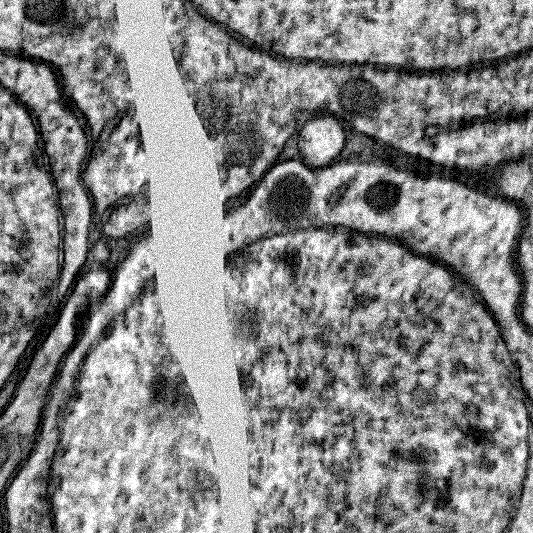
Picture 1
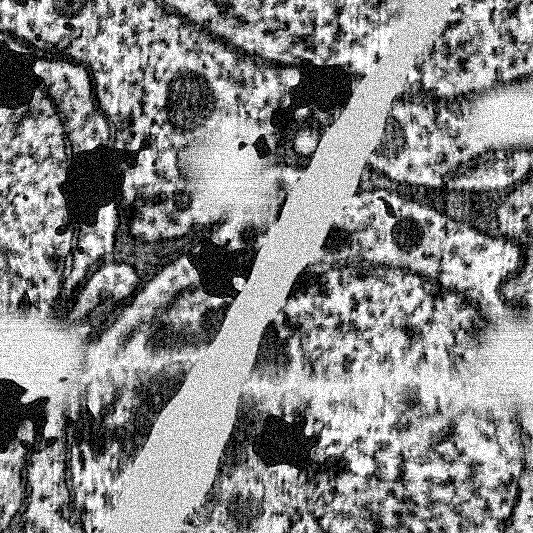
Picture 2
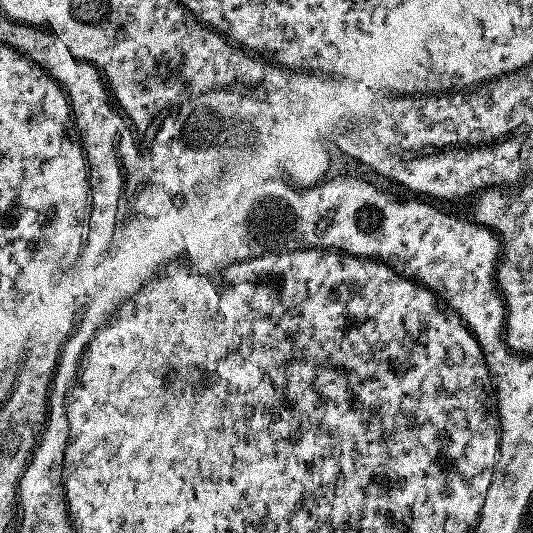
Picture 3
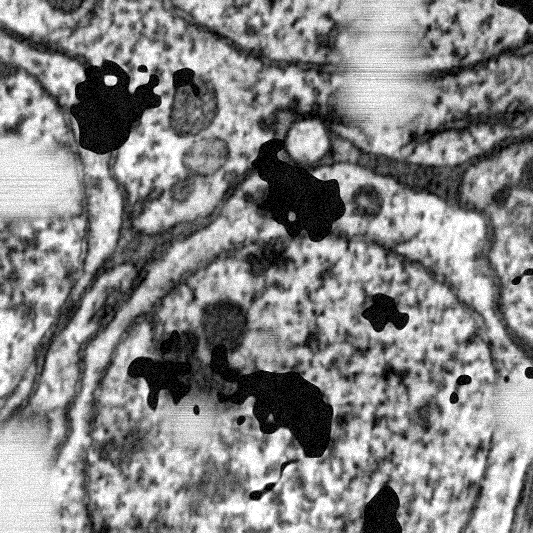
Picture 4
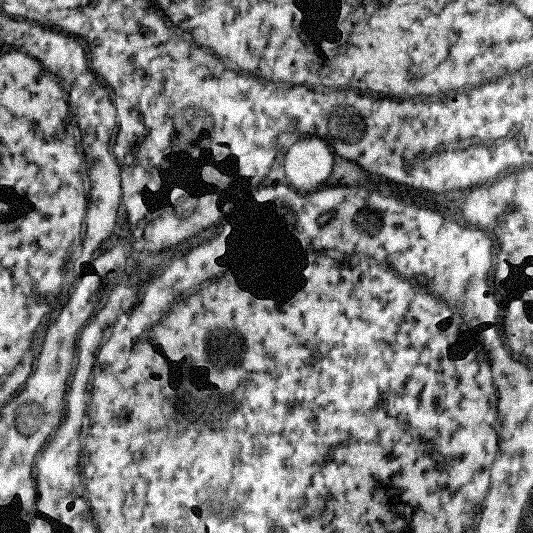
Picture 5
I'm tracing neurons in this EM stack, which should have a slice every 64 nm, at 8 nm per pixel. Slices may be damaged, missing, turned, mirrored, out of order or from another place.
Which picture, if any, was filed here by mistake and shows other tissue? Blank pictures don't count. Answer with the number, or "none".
none

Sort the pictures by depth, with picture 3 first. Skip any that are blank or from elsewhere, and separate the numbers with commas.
3, 1, 5, 4, 2

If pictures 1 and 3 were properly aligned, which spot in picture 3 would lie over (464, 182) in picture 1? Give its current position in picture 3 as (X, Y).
(437, 208)

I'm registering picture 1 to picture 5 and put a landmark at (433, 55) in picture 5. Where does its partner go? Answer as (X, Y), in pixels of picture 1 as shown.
(460, 28)

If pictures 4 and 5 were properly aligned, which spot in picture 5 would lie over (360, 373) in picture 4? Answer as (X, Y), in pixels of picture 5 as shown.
(361, 394)

